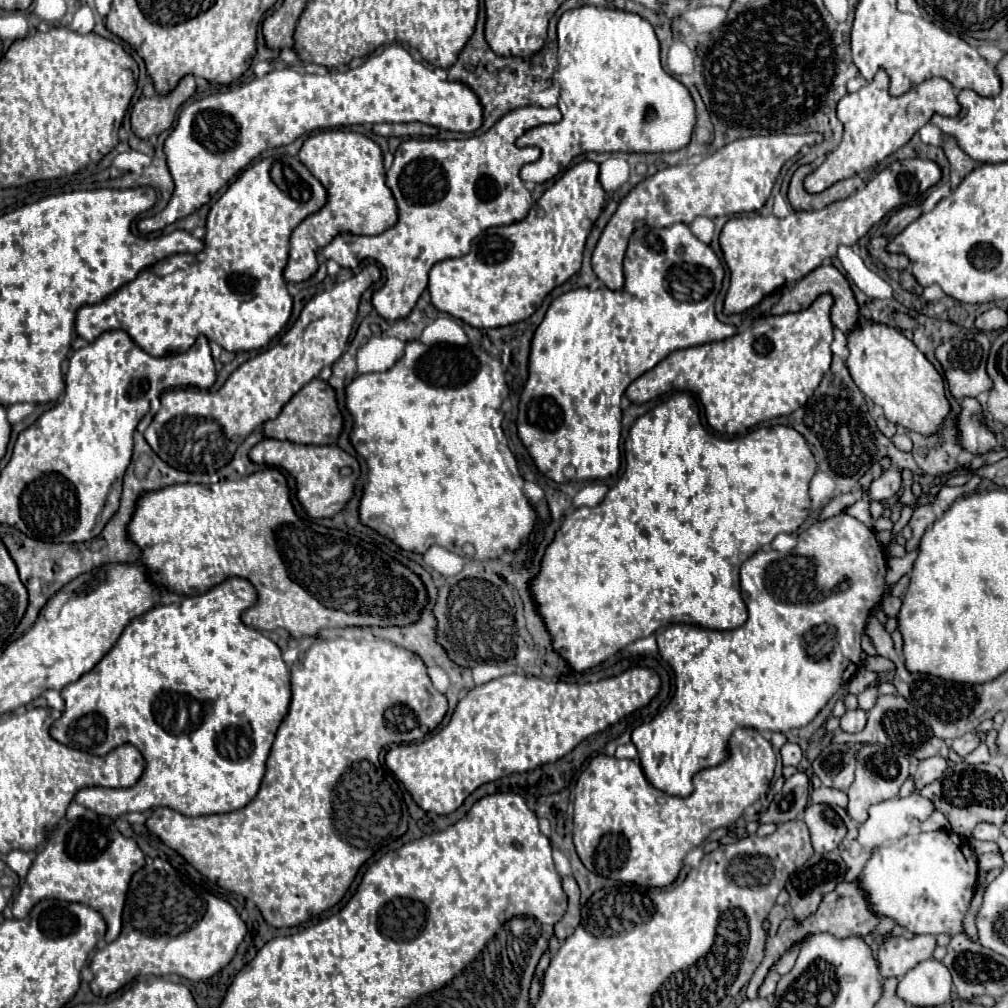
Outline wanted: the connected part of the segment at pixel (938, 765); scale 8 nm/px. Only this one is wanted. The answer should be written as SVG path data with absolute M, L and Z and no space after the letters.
M937 756L937 758L925 758L925 760L921 760L919 766L917 766L917 772L915 772L915 788L919 790L925 784L941 778L945 768L947 768L947 758Z

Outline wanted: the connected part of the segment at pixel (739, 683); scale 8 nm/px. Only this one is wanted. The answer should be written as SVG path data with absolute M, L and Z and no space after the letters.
M841 512L833 518L827 520L819 520L815 522L811 528L807 528L805 532L799 534L799 542L791 552L777 552L777 550L759 550L755 552L749 560L743 562L739 571L741 595L747 610L749 610L749 618L743 626L735 628L735 630L705 630L699 626L687 626L687 624L673 624L667 626L661 634L657 634L657 646L659 646L659 654L665 662L671 664L673 672L675 672L675 696L669 702L669 706L655 716L649 724L643 724L639 728L633 730L633 744L639 752L639 762L641 768L647 776L647 780L659 788L665 794L671 796L689 796L693 792L693 776L703 770L703 768L711 768L721 764L725 758L729 758L729 738L733 734L735 728L739 726L749 726L755 728L759 732L763 730L771 730L771 732L787 732L793 728L803 728L807 726L817 712L829 702L829 698L843 686L849 682L849 678L855 674L855 670L861 664L861 636L865 630L865 622L869 618L869 614L873 612L873 608L881 602L883 598L883 588L885 588L885 570L887 570L887 556L885 556L885 548L877 542L875 532L865 526L863 522L859 522L857 518Z

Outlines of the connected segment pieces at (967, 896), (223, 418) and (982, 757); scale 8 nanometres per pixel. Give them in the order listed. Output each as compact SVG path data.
M951 830L937 832L919 832L907 834L901 840L881 846L873 852L863 872L859 874L861 888L865 890L871 908L879 916L889 916L897 924L905 926L913 934L959 934L963 930L963 918L969 910L971 898L977 884L977 856L971 850L969 842Z
M369 264L357 276L311 298L281 340L273 348L241 364L219 392L213 394L191 388L165 392L159 411L145 430L147 444L163 462L169 462L169 466L183 472L213 474L227 466L239 444L257 426L277 418L281 408L307 382L317 378L325 366L331 366L341 358L357 318L361 294L379 278L379 268Z
M981 742L977 746L977 750L973 750L969 756L965 756L967 764L979 764L979 762L989 762L989 760L991 760L991 754L989 754L989 748L985 742Z

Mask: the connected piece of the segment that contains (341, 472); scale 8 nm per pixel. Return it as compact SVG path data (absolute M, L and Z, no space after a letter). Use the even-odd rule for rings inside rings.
M263 438L259 444L255 444L249 452L249 458L257 464L275 466L281 470L287 470L297 480L297 496L301 506L307 510L313 518L331 518L347 506L347 502L353 498L355 482L359 478L361 466L357 458L341 450L337 444L331 446L305 446L295 442L283 442L275 438Z

